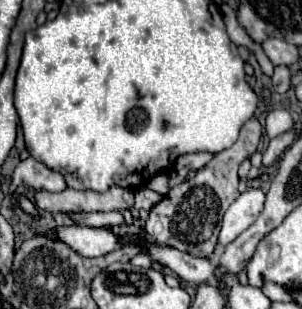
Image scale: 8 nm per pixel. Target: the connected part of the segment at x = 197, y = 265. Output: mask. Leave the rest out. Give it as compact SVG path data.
M150 245L148 255L152 261L158 261L166 267L170 267L180 279L186 279L194 285L200 283L212 283L216 285L216 275L214 275L214 265L208 259L192 257L188 253L182 253L172 247L162 247L162 245Z

